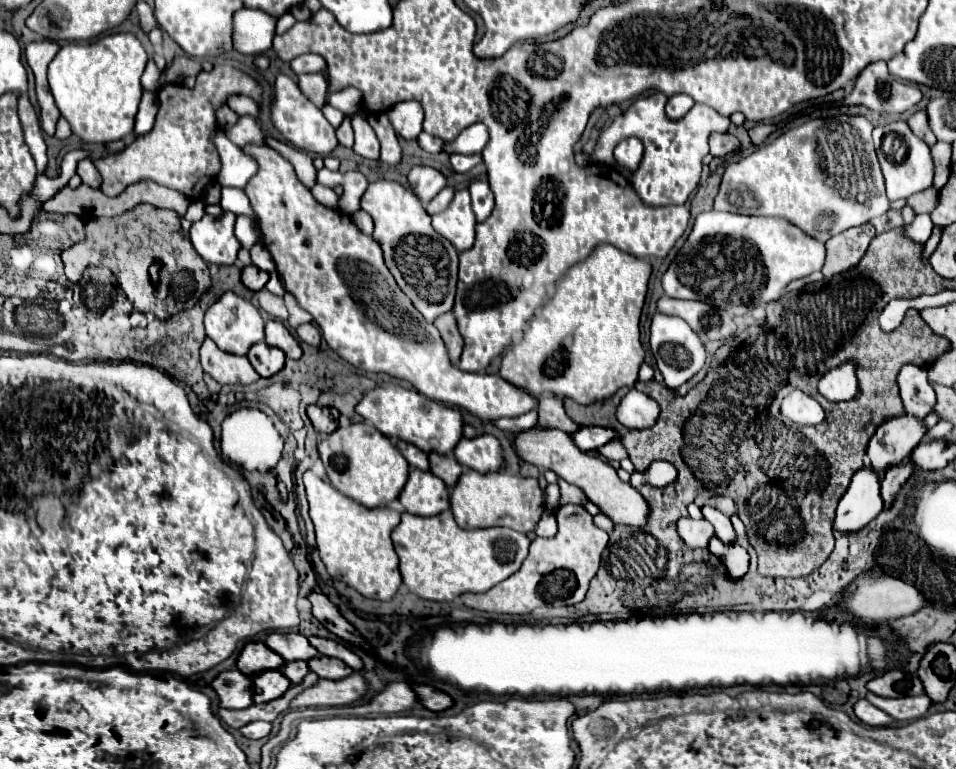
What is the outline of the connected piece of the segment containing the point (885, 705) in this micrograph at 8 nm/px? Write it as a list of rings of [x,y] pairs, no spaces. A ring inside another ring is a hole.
[[[868,692],[866,700],[870,704],[876,704],[880,710],[890,714],[894,720],[916,720],[922,718],[928,708],[930,708],[930,698],[920,694],[920,696],[904,696],[904,698],[880,698],[872,692]]]

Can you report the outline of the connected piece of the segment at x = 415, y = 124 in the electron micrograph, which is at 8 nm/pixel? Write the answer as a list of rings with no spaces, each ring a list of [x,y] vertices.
[[[414,100],[398,102],[386,114],[388,114],[396,134],[400,134],[402,138],[418,138],[418,134],[422,132],[424,110],[416,108]]]

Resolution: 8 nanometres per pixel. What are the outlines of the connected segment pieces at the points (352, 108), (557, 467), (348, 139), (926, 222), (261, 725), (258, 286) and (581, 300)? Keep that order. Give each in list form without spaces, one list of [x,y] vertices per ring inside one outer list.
[[[348,88],[348,90],[342,90],[342,92],[330,94],[328,102],[344,114],[354,114],[362,106],[362,92],[356,90],[356,88]]]
[[[526,430],[526,432],[518,432],[516,436],[516,450],[520,454],[520,458],[524,462],[530,462],[542,470],[552,470],[556,472],[562,480],[576,484],[578,488],[584,490],[584,494],[588,496],[588,500],[592,504],[596,504],[602,514],[606,514],[616,526],[646,526],[648,518],[650,518],[650,506],[644,500],[644,496],[634,490],[630,484],[622,482],[616,476],[616,470],[594,456],[588,456],[586,452],[578,450],[570,438],[570,434],[562,432],[562,430]]]
[[[344,116],[340,128],[336,130],[338,142],[340,142],[342,146],[348,146],[348,148],[352,148],[352,144],[354,144],[354,136],[352,136],[352,124],[350,124],[350,120],[352,120],[350,116]]]
[[[920,214],[916,216],[910,224],[904,224],[900,230],[904,230],[902,236],[914,240],[916,244],[926,244],[926,240],[930,238],[932,234],[932,222],[930,222],[930,216],[928,214]]]
[[[252,722],[252,724],[246,724],[240,728],[240,732],[246,736],[246,738],[266,738],[272,730],[272,724],[268,722]]]
[[[250,264],[250,266],[244,266],[242,268],[242,284],[246,288],[258,292],[258,290],[262,290],[266,286],[266,282],[268,282],[268,272],[260,270],[258,266]]]
[[[608,244],[598,246],[588,256],[588,260],[568,270],[568,274],[556,286],[554,296],[532,318],[522,340],[508,348],[498,372],[500,378],[512,382],[514,386],[526,390],[532,396],[548,392],[560,398],[576,398],[574,402],[578,404],[584,402],[578,398],[586,398],[586,404],[590,404],[612,398],[620,388],[632,388],[638,380],[638,368],[644,362],[638,322],[646,298],[650,272],[650,262],[632,258],[630,254],[620,252],[618,248]]]

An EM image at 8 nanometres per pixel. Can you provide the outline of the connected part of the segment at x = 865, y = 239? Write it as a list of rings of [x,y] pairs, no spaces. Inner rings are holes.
[[[862,224],[860,228],[850,228],[826,242],[826,262],[822,274],[832,278],[856,266],[864,256],[870,240],[876,236],[872,224]]]

